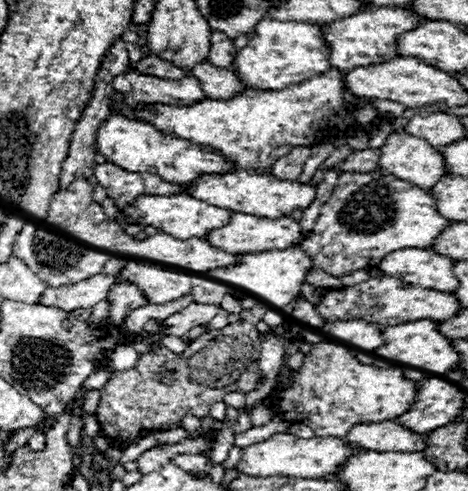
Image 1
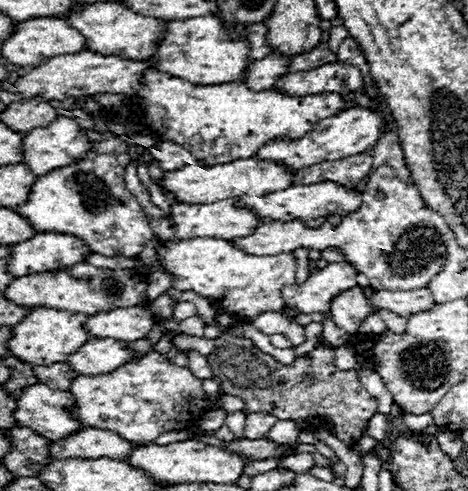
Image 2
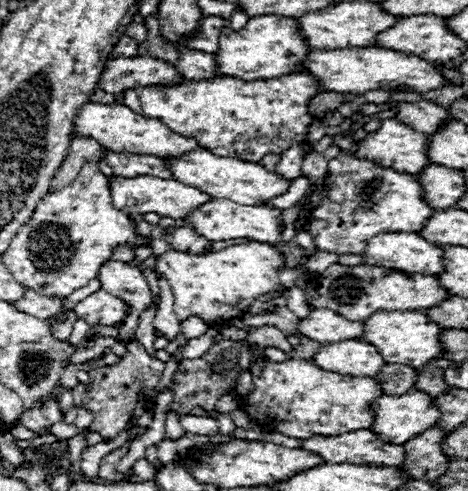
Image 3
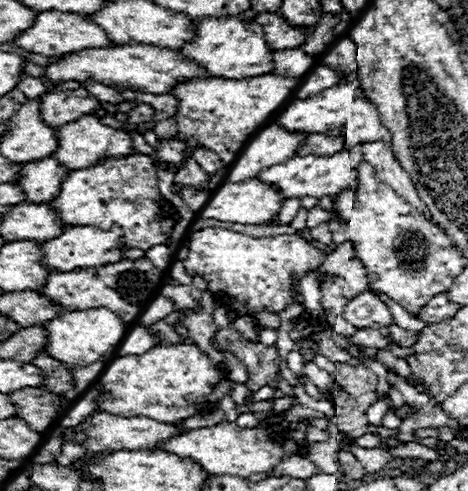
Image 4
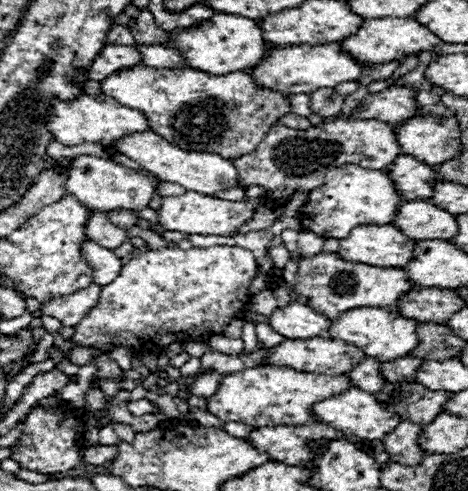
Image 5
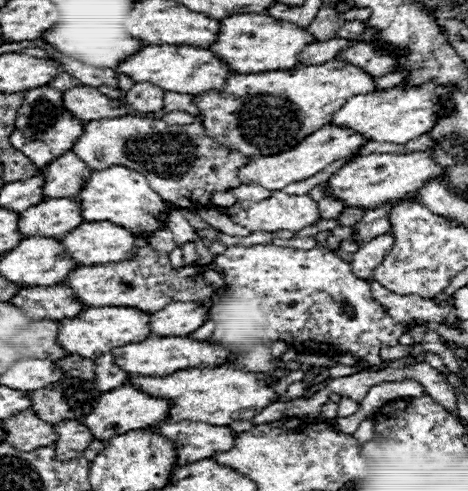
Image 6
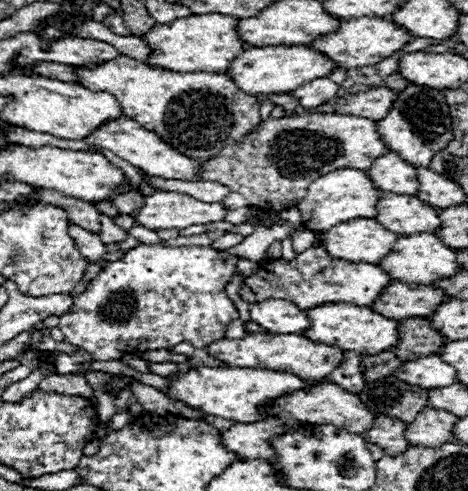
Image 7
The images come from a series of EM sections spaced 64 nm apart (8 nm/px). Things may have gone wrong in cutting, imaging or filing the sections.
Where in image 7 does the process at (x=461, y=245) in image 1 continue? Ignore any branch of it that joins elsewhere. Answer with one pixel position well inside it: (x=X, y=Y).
(x=403, y=214)

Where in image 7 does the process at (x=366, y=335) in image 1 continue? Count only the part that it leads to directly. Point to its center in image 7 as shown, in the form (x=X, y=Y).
(x=277, y=316)

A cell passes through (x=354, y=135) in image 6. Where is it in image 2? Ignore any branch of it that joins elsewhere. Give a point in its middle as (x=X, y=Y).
(x=242, y=182)

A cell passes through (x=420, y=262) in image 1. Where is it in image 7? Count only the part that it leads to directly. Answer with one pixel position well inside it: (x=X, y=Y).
(x=358, y=240)

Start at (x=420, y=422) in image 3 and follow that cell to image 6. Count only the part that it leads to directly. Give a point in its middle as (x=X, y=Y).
(x=118, y=411)

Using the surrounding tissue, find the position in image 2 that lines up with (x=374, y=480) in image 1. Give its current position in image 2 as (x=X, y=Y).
(x=91, y=485)

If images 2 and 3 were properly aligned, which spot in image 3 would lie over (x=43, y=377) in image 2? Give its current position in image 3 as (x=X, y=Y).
(x=418, y=380)

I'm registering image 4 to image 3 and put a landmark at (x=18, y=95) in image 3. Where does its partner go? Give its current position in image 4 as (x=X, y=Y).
(x=438, y=95)

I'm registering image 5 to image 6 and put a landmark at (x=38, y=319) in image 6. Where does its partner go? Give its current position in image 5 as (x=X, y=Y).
(x=429, y=319)

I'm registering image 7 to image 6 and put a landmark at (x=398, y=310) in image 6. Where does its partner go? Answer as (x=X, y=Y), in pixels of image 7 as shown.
(x=69, y=310)

